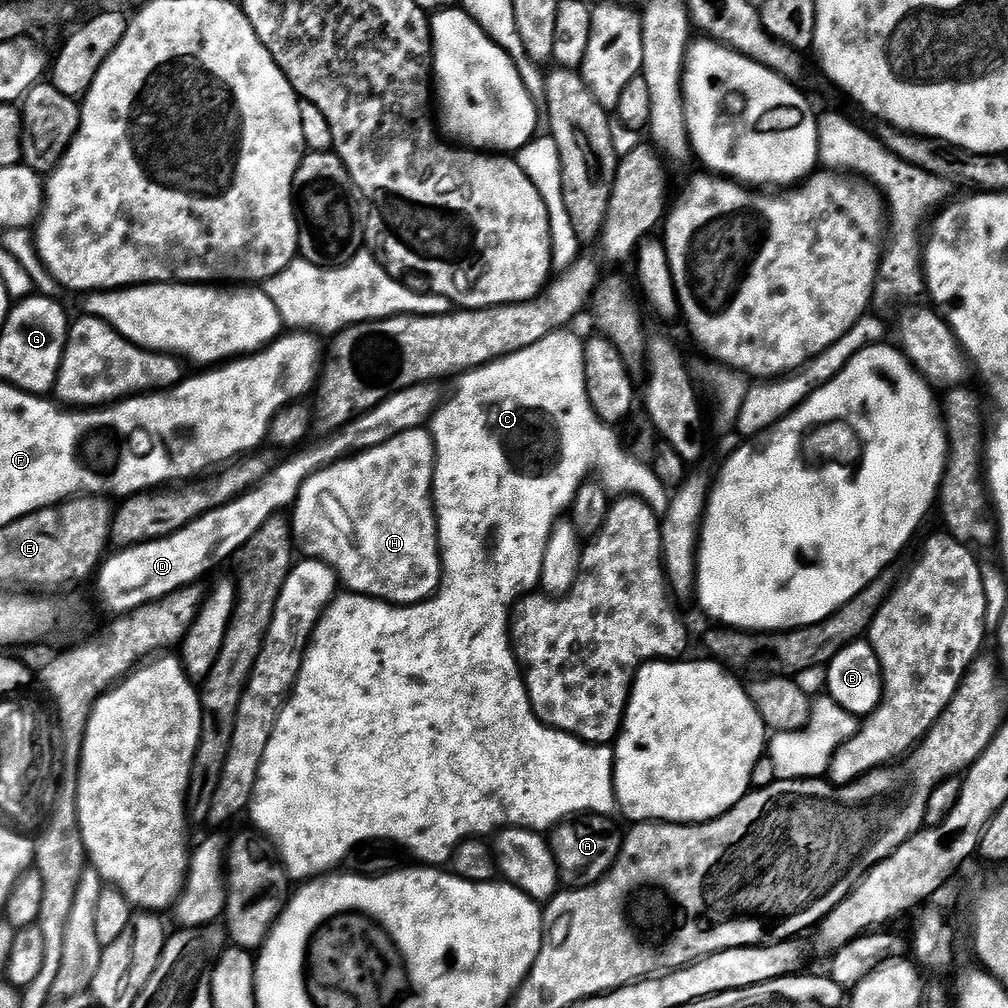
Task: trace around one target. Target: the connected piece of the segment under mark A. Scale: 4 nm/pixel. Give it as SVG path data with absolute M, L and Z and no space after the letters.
M584 814L579 818L566 819L555 826L550 836L550 847L565 885L573 884L571 887L576 890L587 888L589 884L598 883L610 871L620 856L622 843L622 832L612 822L607 816Z

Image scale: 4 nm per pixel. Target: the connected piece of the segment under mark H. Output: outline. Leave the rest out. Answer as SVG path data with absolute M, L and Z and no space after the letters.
M427 427L410 428L398 432L382 440L373 448L363 449L347 458L337 459L336 464L329 468L320 468L316 473L305 475L299 485L294 503L290 508L291 532L295 543L304 551L305 557L320 560L336 573L339 583L344 584L349 593L370 596L373 600L382 600L389 604L419 604L421 600L429 599L427 592L428 575L435 573L438 568L438 537L436 535L436 510L432 499L432 471L436 465L436 447L432 441L432 433Z

